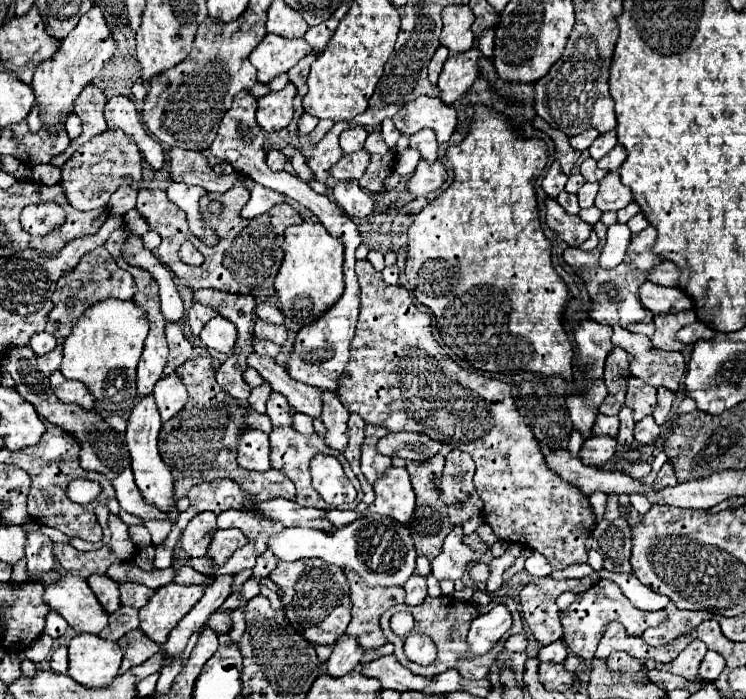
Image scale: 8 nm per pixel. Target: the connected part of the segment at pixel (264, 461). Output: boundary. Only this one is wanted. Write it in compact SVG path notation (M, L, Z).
M246 429L238 441L238 465L248 471L270 469L270 445L268 435L262 431Z

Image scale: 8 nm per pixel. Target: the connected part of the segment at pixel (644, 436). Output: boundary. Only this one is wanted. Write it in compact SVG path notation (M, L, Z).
M644 417L642 421L636 423L636 427L634 427L634 439L638 443L652 445L652 443L656 443L658 437L660 437L660 427L654 423L652 417Z

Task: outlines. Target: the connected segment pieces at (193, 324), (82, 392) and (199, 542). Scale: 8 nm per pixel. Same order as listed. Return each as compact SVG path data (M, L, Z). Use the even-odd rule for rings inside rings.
M194 303L188 311L188 325L192 329L194 335L198 335L202 331L202 327L212 319L216 317L216 311L212 307L206 307L206 305L200 305L200 303Z
M56 371L56 373L50 375L50 387L52 387L52 391L54 391L62 401L84 405L84 409L92 409L92 407L94 407L94 397L92 397L92 393L86 389L86 385L80 383L80 381L66 379L60 371Z
M198 513L192 523L188 523L182 535L182 549L188 557L204 557L208 545L218 531L214 513Z

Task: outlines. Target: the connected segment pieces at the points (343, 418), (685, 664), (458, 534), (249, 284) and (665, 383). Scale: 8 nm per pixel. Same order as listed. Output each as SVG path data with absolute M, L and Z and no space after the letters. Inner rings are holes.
M322 393L324 401L324 413L322 413L322 423L326 425L326 435L324 443L336 451L344 451L348 445L348 433L346 433L346 423L350 413L344 409L344 405L338 401L336 393Z
M696 639L696 641L692 641L672 663L666 663L666 665L656 663L654 667L660 669L660 671L670 671L670 673L682 675L682 677L686 677L688 681L698 681L696 669L700 667L700 661L704 659L706 651L708 651L706 645L704 645L700 639Z
M456 525L446 537L442 553L432 561L432 575L438 581L442 579L456 581L474 563L478 563L478 555L464 543L464 531L460 525Z
M236 185L234 189L226 191L226 193L208 193L200 199L200 209L206 217L206 223L220 235L220 243L216 247L208 247L202 245L200 239L196 239L188 227L184 225L174 225L170 229L166 229L166 241L172 243L180 243L180 241L190 241L202 255L204 255L204 269L202 273L190 273L192 277L182 277L182 267L180 267L180 259L178 259L178 249L180 245L160 245L158 247L158 255L162 259L162 263L178 277L178 281L190 289L202 289L202 287L210 287L210 289L218 289L218 291L228 291L228 293L238 293L238 295L252 295L252 297L270 297L274 293L274 277L280 269L282 263L282 243L284 243L284 229L292 223L300 223L302 217L288 205L288 203L278 203L274 205L270 211L266 211L264 215L246 221L240 217L240 209L248 203L250 193L242 187ZM210 201L218 201L222 203L222 211L220 213L210 213Z
M620 325L612 329L612 343L630 355L628 363L632 377L642 379L652 387L666 387L670 391L680 387L680 379L686 373L686 359L682 353L652 349L652 343L646 335L630 333Z

